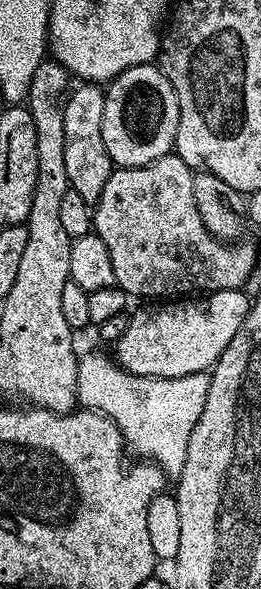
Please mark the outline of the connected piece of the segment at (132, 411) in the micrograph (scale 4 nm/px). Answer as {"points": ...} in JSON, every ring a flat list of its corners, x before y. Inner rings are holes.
{"points":[[91,352,79,361,77,370,78,403,84,409,100,412,108,416,121,430,124,445,136,452,136,457,152,464,158,464,168,477,178,478,181,466,185,466,185,454,189,450,189,434,193,434,193,426,197,426,197,418,201,418,201,410,205,410,205,398,209,398,210,375,207,372,185,374,181,378,149,378,126,372,118,360,103,352]]}

